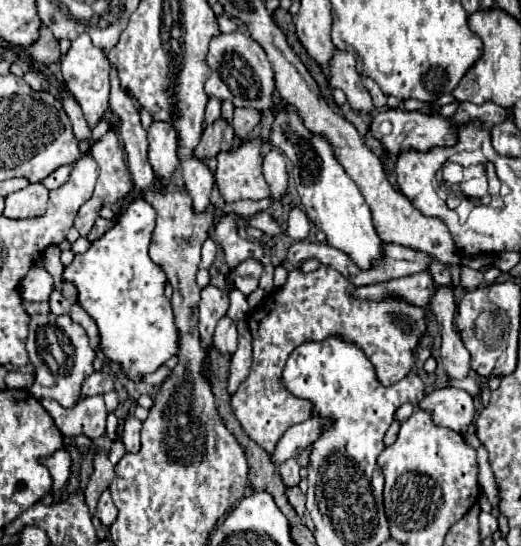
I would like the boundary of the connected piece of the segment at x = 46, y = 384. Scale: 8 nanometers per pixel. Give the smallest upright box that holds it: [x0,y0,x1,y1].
[26,316,94,408]

